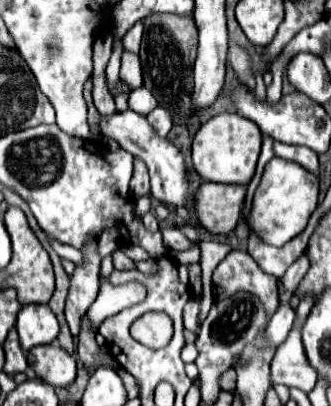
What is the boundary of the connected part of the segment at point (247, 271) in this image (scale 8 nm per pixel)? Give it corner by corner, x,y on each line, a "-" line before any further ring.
231,251
213,271
213,299
223,301
237,291
249,291
263,301
267,317
271,317
279,305
277,277
263,273
255,259
247,251

